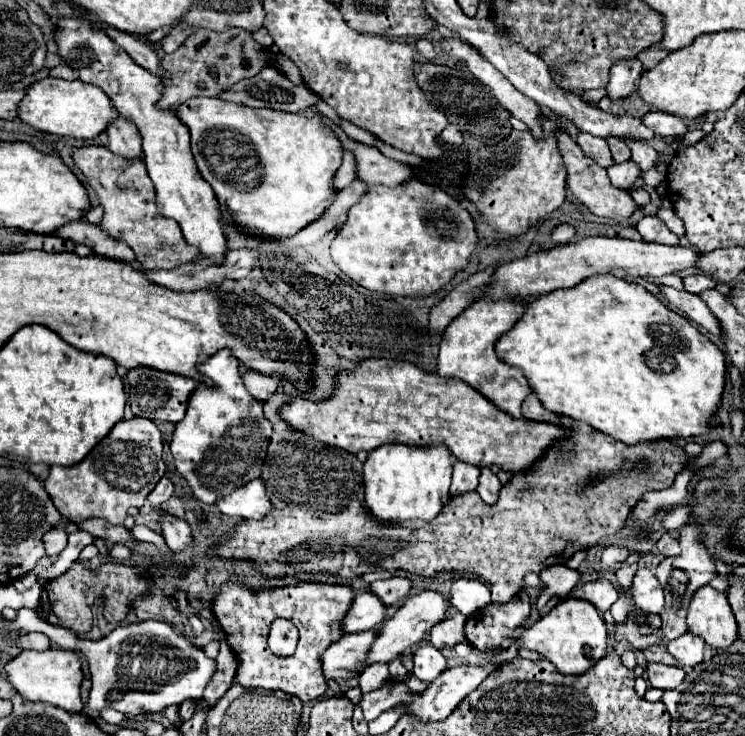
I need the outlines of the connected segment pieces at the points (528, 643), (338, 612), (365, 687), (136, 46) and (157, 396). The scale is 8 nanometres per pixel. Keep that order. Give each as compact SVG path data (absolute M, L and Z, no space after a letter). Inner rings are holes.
M567 597L559 601L547 615L543 615L535 625L525 629L519 639L519 645L541 653L565 675L581 675L607 653L607 627L603 615L593 603Z
M227 583L213 603L213 615L219 621L225 641L237 655L235 681L245 689L267 689L295 695L301 701L315 701L327 689L327 681L321 677L321 653L333 641L341 639L339 629L345 609L353 601L353 589L347 585L321 585L299 583L295 587L281 587L271 591L249 591L239 583ZM277 617L287 617L299 629L297 651L291 657L277 657L267 645L269 627Z
M375 663L375 665L369 665L369 667L361 673L361 677L359 677L359 687L361 687L363 693L367 693L367 691L373 691L377 685L383 685L387 679L389 679L387 665Z
M105 25L103 29L109 31L109 37L113 37L113 41L117 41L117 45L119 45L121 49L125 49L125 51L129 53L129 57L131 57L137 65L141 65L143 69L151 71L153 75L159 73L159 69L161 69L159 57L157 57L157 53L155 53L149 45L145 45L145 43L139 41L137 37L125 37L125 33L117 33L115 29L109 29L107 25Z
M131 369L127 379L129 379L129 405L135 417L145 417L151 421L171 421L171 423L181 421L187 409L187 401L199 385L193 379L185 379L181 375L171 375L155 369Z

